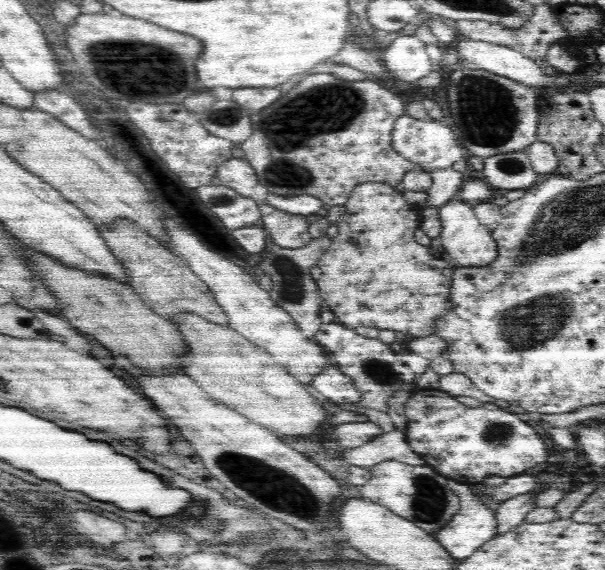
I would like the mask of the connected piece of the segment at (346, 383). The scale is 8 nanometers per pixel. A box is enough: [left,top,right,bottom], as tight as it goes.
[311,368,361,404]

